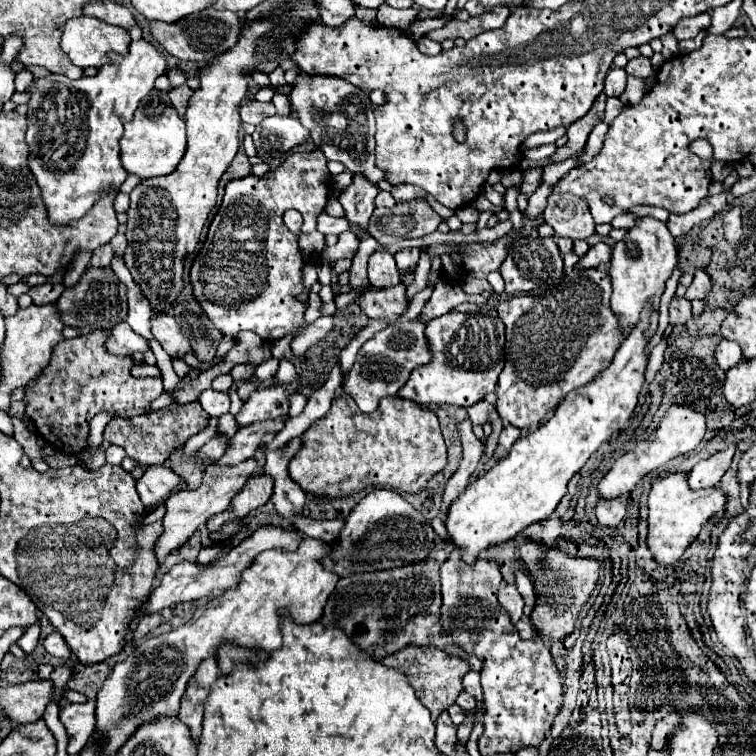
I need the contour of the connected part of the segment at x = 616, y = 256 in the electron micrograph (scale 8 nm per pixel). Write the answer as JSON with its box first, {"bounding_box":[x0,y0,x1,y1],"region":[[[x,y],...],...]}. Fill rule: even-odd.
{"bounding_box":[610,217,676,339],"region":[[[640,217],[636,227],[628,231],[628,235],[618,241],[612,249],[610,259],[610,281],[612,281],[612,297],[610,307],[614,315],[618,317],[618,327],[622,329],[624,337],[634,329],[634,325],[640,321],[640,313],[650,305],[650,325],[646,329],[646,339],[652,339],[658,329],[658,307],[660,297],[664,293],[664,285],[670,279],[672,271],[676,267],[676,245],[674,237],[670,235],[666,223],[652,219],[652,217]]]}

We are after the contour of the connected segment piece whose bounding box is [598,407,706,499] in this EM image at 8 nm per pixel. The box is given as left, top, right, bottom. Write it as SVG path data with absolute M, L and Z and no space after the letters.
M670 407L666 417L662 419L662 423L658 425L658 429L654 431L654 435L650 435L646 441L638 443L634 451L622 455L614 467L602 477L602 481L598 483L598 495L600 499L614 499L614 497L628 497L636 485L640 483L640 479L644 479L648 473L652 473L654 469L658 469L660 465L672 461L678 455L686 455L692 449L698 447L698 443L702 441L706 431L706 421L702 413L696 413L688 407Z

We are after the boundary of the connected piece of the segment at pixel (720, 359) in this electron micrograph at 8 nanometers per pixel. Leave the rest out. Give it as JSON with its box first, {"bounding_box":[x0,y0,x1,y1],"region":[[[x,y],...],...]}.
{"bounding_box":[714,339,742,371],"region":[[[722,339],[718,343],[718,347],[716,347],[716,355],[714,357],[716,357],[718,367],[728,371],[730,367],[734,367],[734,365],[738,365],[742,361],[742,351],[740,351],[740,347],[734,341]]]}

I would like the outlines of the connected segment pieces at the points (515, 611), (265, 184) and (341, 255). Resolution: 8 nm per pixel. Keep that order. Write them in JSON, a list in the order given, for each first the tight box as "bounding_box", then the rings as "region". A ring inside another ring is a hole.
[{"bounding_box":[498,583,524,623],"region":[[[502,583],[502,589],[498,591],[498,601],[510,613],[510,619],[518,623],[518,619],[522,617],[522,607],[524,607],[524,599],[518,593],[518,589],[514,585]]]},{"bounding_box":[190,149,330,343],"region":[[[310,149],[290,155],[280,167],[266,173],[264,177],[248,175],[242,179],[234,179],[226,185],[222,205],[214,215],[208,227],[208,235],[190,267],[190,283],[194,297],[222,335],[234,337],[238,331],[248,329],[258,333],[264,341],[272,343],[282,339],[284,335],[292,335],[294,339],[306,329],[308,323],[304,319],[304,313],[308,305],[296,301],[296,293],[306,291],[302,277],[308,259],[302,255],[298,247],[298,235],[286,229],[282,213],[288,209],[300,211],[304,217],[302,233],[316,231],[318,215],[324,211],[328,199],[328,183],[330,173],[326,169],[326,157],[320,153],[320,149]]]},{"bounding_box":[322,231,360,261],"region":[[[346,231],[338,237],[338,243],[334,247],[326,247],[322,251],[322,259],[324,261],[338,261],[338,259],[352,259],[354,253],[358,251],[358,245],[360,245],[360,239],[352,233],[352,231]]]}]

